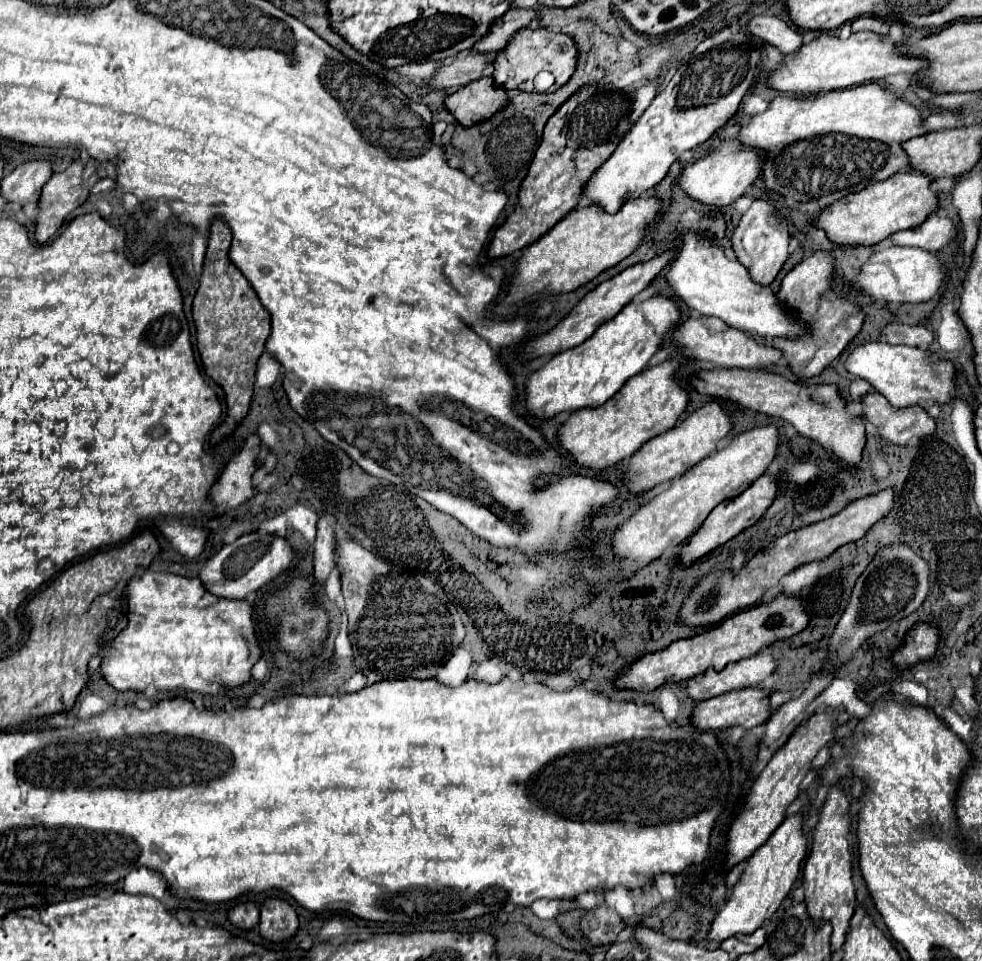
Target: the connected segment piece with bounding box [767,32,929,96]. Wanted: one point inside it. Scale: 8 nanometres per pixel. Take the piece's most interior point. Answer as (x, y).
(828, 63)

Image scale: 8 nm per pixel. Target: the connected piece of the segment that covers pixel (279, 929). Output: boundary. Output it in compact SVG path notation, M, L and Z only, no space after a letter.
M279 896L265 898L261 902L261 936L271 942L281 942L285 938L291 938L299 928L297 912L293 906Z

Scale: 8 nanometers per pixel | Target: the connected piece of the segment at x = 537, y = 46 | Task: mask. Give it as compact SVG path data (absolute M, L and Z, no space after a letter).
M523 28L523 30L519 30L519 34L515 34L511 38L507 48L497 54L493 78L495 78L495 84L499 84L507 90L519 88L519 90L525 90L525 92L533 92L535 90L533 78L541 70L547 70L555 76L553 90L559 90L573 76L573 72L577 68L577 60L579 60L579 48L577 48L575 40L569 34L551 32L547 28L537 28L537 30Z

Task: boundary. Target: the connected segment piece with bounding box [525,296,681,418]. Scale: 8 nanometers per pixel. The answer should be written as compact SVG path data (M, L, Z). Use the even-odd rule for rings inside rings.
M651 296L639 304L627 304L613 320L601 326L583 344L559 352L545 366L535 370L527 388L527 410L537 418L551 418L559 412L579 410L587 406L601 406L607 402L631 376L639 374L655 352L661 348L665 336L681 322L681 310L675 300L667 296Z

